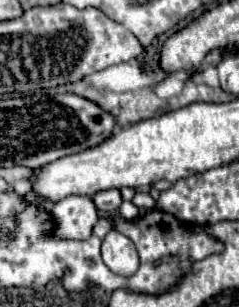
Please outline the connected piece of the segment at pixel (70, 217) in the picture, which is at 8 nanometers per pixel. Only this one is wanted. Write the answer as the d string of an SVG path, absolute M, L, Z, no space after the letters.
M70 195L58 201L50 213L58 225L54 237L62 239L88 239L98 221L98 209L92 197L86 195Z

